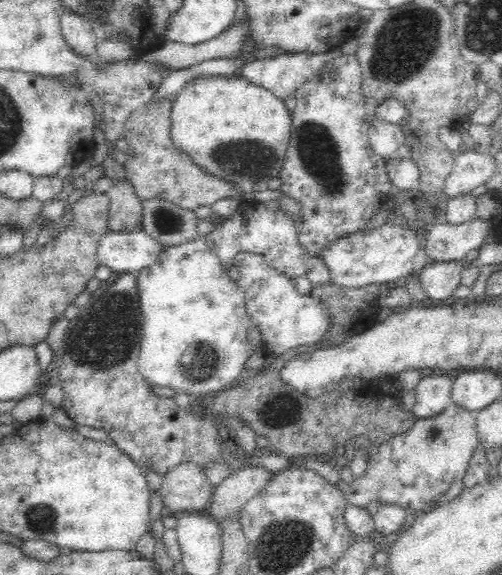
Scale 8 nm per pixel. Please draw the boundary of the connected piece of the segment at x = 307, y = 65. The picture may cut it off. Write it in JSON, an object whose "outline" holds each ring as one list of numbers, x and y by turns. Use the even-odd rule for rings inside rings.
{"outline":[[339,48,326,54,285,52,271,57,259,57,244,65,240,76,249,78,255,85,268,89,284,100,287,95,294,95,298,87,321,70,331,55,341,57,343,54]]}

